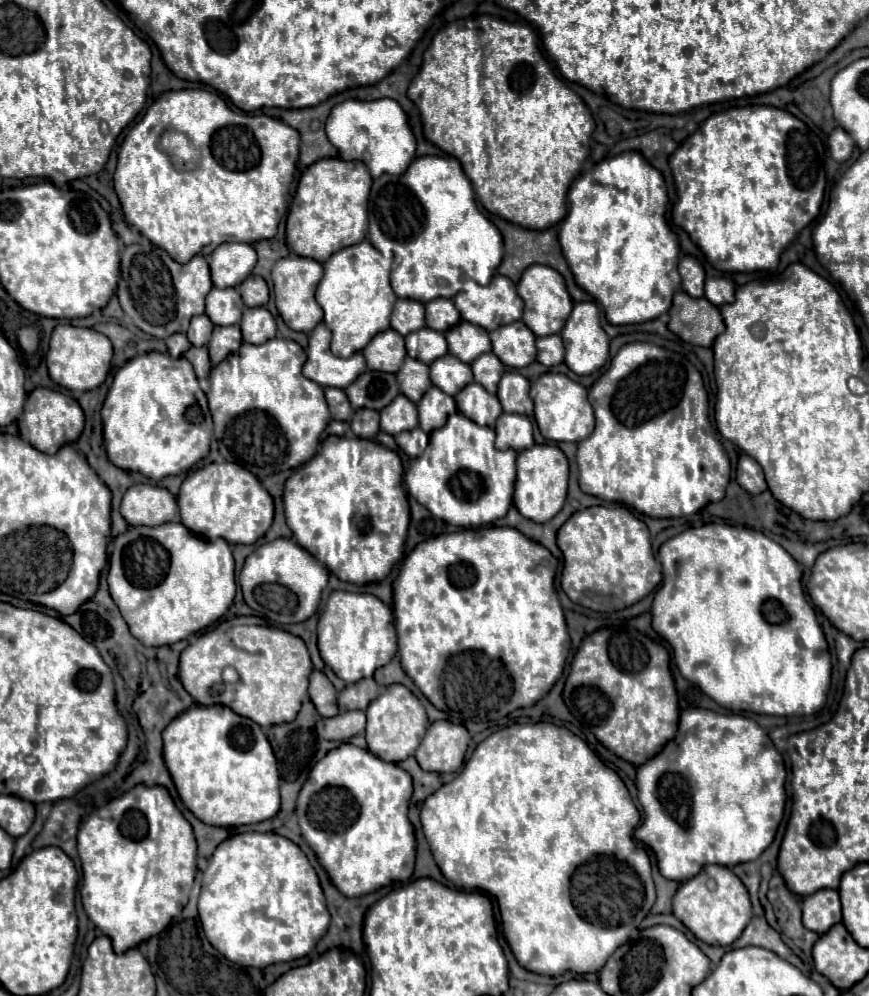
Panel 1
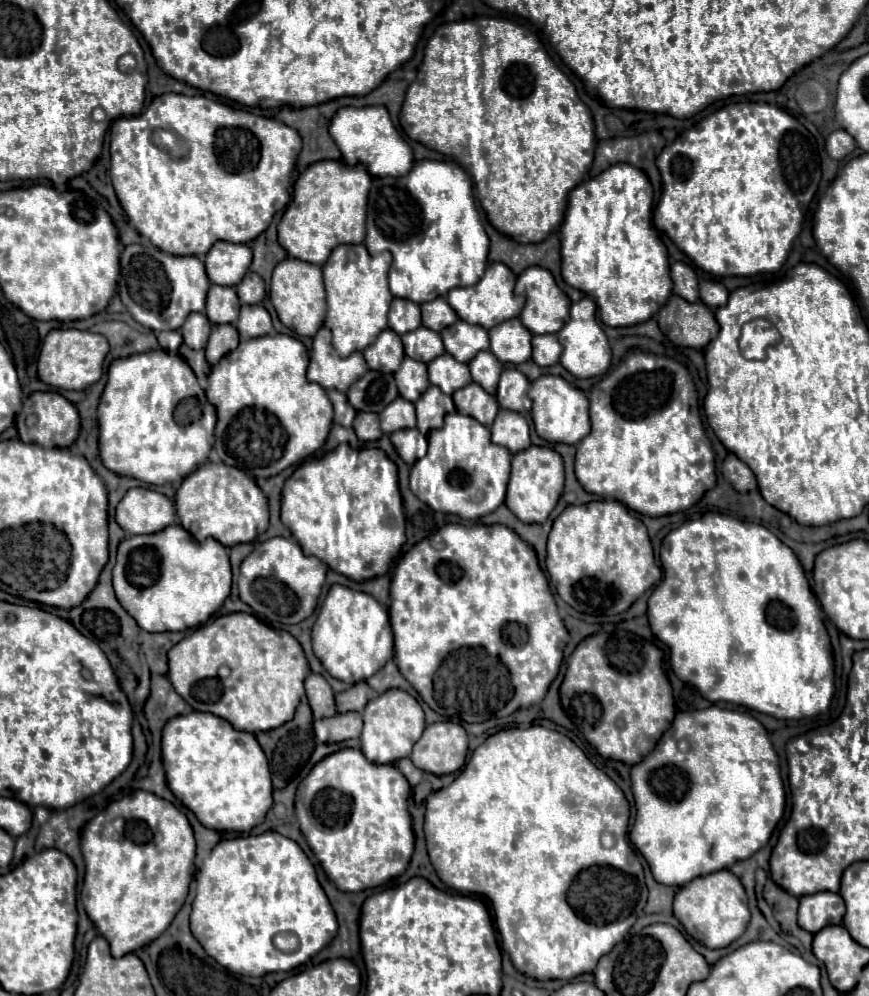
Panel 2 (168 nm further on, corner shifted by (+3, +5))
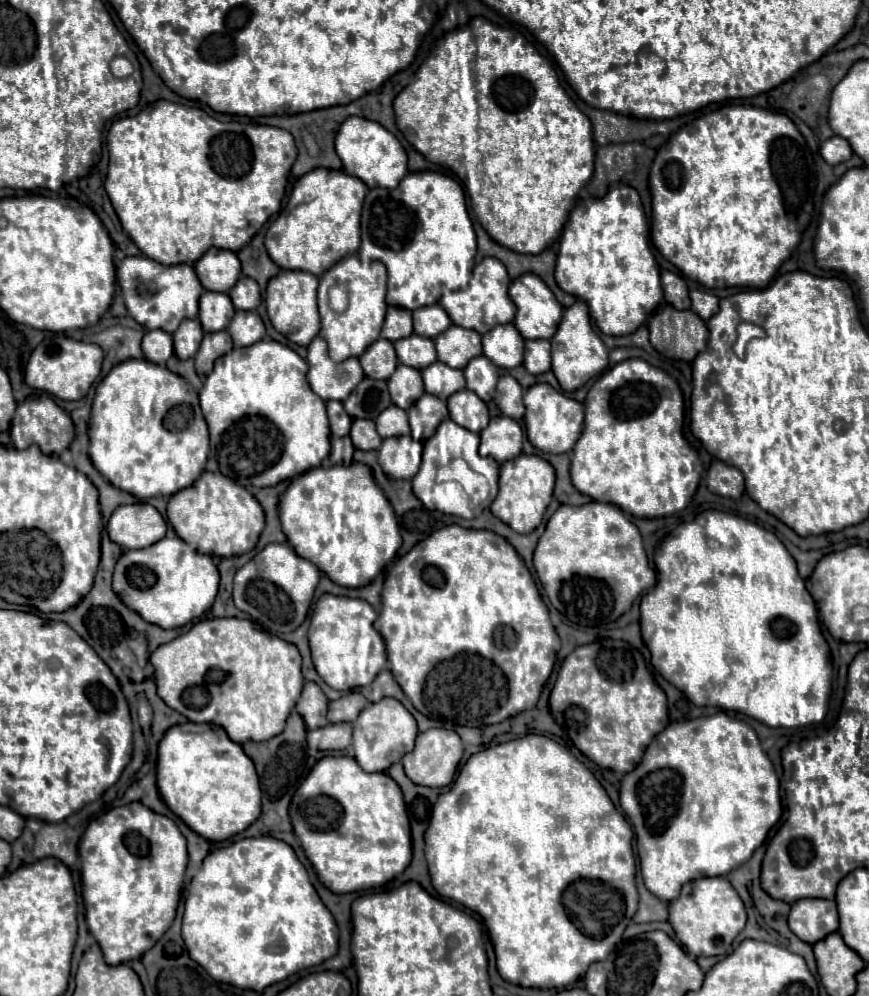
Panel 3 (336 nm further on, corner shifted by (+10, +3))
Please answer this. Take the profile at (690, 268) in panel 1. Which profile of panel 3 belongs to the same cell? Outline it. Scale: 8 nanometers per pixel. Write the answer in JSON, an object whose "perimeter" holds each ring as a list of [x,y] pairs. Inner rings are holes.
{"perimeter":[[[662,272],[662,288],[664,288],[664,298],[678,310],[690,308],[690,298],[688,298],[688,288],[684,280],[674,274],[674,272]]]}

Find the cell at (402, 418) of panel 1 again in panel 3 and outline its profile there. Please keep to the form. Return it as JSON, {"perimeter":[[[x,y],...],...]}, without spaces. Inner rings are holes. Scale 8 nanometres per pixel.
{"perimeter":[[[388,406],[378,418],[376,418],[376,430],[382,438],[390,436],[402,436],[410,434],[410,426],[406,422],[406,412],[398,406]]]}

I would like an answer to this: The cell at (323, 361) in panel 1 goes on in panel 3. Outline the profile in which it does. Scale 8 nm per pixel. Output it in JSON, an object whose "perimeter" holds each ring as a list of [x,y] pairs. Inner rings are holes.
{"perimeter":[[[316,336],[308,344],[308,384],[322,400],[346,400],[350,390],[364,378],[358,358],[348,358],[340,364],[328,356],[326,340]]]}

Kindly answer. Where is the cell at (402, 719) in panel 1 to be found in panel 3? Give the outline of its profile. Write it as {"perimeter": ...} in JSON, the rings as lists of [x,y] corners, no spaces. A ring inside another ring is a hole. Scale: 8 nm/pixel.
{"perimeter":[[[382,698],[376,704],[368,704],[362,714],[352,722],[354,726],[354,752],[356,762],[366,772],[384,772],[394,762],[402,760],[402,754],[414,748],[414,740],[418,736],[418,726],[414,716],[404,708],[404,704],[396,698]]]}

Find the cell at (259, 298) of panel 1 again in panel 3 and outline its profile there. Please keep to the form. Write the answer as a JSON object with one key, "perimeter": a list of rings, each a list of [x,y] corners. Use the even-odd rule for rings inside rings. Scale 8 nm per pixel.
{"perimeter":[[[242,276],[236,282],[234,290],[230,290],[228,294],[230,294],[236,310],[254,310],[260,306],[260,300],[262,300],[256,280],[252,280],[248,276]]]}

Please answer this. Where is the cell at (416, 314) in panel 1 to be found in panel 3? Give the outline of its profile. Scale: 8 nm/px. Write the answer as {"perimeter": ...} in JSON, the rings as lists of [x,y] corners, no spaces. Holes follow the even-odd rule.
{"perimeter":[[[388,306],[388,314],[382,326],[382,338],[394,342],[412,334],[412,312],[400,306]]]}

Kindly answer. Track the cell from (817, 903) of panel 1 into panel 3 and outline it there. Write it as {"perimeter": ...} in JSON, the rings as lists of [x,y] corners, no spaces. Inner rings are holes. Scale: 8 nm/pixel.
{"perimeter":[[[802,898],[794,902],[788,926],[800,940],[814,944],[838,930],[836,902],[824,898]]]}

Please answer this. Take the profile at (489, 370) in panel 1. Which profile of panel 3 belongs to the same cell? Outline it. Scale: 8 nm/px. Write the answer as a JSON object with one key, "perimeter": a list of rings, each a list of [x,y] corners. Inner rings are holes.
{"perimeter":[[[486,356],[472,358],[464,368],[464,376],[468,390],[474,390],[484,402],[492,400],[498,382],[498,368]]]}

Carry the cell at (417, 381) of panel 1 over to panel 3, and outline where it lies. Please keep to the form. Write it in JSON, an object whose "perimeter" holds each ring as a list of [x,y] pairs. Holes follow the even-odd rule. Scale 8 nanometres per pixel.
{"perimeter":[[[400,364],[388,380],[388,390],[390,390],[392,402],[398,408],[408,410],[424,394],[422,376],[418,370],[410,370],[410,366]]]}

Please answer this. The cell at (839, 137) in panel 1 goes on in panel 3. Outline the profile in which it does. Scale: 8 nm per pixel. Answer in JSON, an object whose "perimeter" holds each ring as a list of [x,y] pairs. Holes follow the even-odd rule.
{"perimeter":[[[832,136],[820,146],[820,154],[828,164],[840,164],[852,156],[850,144],[842,136]]]}

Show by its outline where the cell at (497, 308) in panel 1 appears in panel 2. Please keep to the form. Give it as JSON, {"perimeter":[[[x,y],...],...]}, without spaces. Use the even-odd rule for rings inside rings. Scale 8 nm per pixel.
{"perimeter":[[[493,262],[487,266],[485,276],[475,284],[475,286],[467,286],[467,288],[453,288],[449,290],[449,304],[451,308],[457,312],[457,316],[469,324],[479,324],[483,328],[493,328],[497,324],[501,324],[501,320],[511,320],[517,318],[521,312],[525,298],[520,295],[513,294],[515,288],[515,274],[501,262]]]}

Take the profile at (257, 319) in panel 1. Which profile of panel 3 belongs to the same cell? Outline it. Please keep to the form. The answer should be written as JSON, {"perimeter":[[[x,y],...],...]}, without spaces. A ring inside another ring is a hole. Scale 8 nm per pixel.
{"perimeter":[[[238,310],[238,314],[234,314],[230,326],[228,326],[228,334],[232,336],[234,340],[234,346],[252,346],[254,342],[262,340],[264,336],[264,322],[262,318],[248,310]]]}

